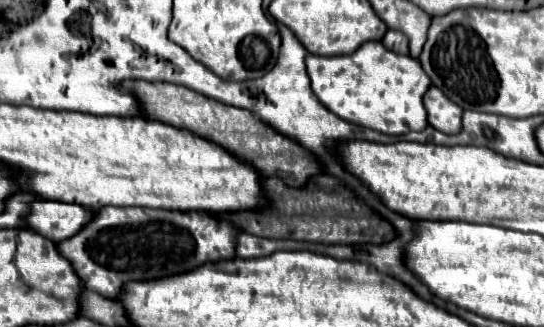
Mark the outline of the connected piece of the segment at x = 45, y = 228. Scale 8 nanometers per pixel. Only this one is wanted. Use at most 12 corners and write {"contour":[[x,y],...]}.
{"contour":[[61,201],[31,203],[33,231],[61,243],[95,211]]}

